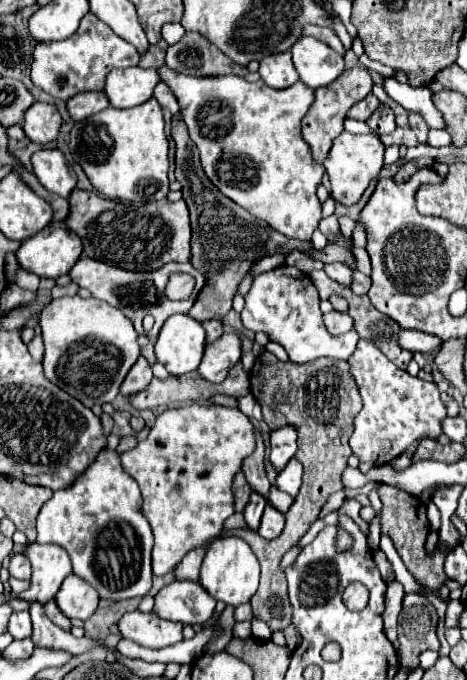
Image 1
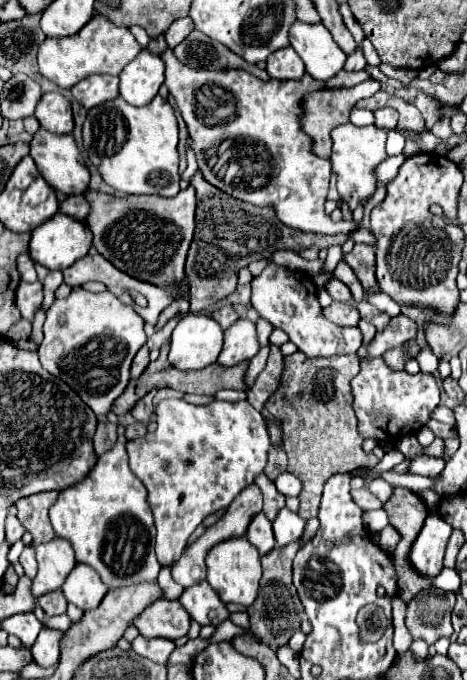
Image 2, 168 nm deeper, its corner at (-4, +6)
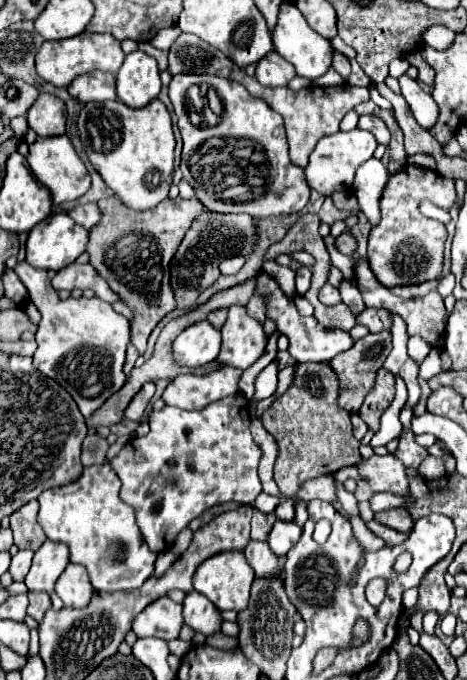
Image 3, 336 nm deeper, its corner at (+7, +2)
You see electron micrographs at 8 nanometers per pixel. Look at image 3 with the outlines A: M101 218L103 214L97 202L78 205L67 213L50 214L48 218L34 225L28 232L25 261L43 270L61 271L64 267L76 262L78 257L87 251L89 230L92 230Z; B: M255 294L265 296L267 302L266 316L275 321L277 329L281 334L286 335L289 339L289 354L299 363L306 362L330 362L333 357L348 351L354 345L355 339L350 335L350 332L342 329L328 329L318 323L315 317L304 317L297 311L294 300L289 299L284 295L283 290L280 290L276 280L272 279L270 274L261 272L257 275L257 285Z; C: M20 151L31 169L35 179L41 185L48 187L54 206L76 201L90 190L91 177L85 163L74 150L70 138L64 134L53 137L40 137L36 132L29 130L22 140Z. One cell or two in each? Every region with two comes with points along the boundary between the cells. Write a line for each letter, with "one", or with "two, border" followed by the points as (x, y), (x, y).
A: two, border (66, 214), (77, 224), (88, 230)
B: one
C: one

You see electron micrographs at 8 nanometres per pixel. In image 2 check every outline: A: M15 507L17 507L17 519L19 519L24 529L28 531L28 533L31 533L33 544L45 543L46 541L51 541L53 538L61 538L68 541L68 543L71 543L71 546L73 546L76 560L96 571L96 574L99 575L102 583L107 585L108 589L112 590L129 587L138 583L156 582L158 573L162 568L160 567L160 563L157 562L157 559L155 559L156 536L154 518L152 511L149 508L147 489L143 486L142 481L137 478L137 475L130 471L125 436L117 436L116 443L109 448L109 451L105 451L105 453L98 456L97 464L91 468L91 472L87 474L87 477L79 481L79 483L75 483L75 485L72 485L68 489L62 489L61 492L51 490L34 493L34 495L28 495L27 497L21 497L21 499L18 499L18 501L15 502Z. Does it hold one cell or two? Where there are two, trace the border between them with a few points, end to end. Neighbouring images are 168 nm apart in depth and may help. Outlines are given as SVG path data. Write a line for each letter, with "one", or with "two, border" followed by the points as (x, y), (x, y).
A: two, border (58, 492), (56, 499), (47, 512), (55, 537)

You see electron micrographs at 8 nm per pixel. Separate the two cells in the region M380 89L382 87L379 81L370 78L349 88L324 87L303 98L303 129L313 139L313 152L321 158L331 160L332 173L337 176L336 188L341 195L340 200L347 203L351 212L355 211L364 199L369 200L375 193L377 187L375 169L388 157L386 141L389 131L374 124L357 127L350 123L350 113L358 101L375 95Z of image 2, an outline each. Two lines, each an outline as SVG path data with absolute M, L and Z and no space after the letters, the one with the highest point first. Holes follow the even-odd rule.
M370 78L354 87L343 89L327 89L327 87L324 87L324 89L305 95L302 103L304 110L302 123L305 133L309 134L311 139L313 139L313 152L321 158L330 159L332 153L331 132L335 130L335 127L338 127L338 125L350 122L351 110L355 108L355 104L358 101L375 95L380 89L382 89L382 87L379 81Z
M347 122L338 125L331 132L332 153L330 155L332 173L337 176L337 191L341 195L341 201L347 203L351 212L364 199L369 200L375 193L377 177L375 169L382 161L387 159L386 141L388 130L376 127L374 124L365 127L357 127L353 123Z

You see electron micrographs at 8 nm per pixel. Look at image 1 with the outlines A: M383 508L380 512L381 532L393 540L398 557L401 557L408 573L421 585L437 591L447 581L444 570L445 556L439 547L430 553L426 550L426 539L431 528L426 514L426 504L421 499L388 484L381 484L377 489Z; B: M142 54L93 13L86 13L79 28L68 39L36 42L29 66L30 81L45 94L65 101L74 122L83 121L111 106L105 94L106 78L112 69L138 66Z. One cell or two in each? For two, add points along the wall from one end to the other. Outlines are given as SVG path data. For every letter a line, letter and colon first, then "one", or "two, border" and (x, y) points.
A: one
B: two, border (103, 91), (86, 90), (77, 92), (66, 102)

